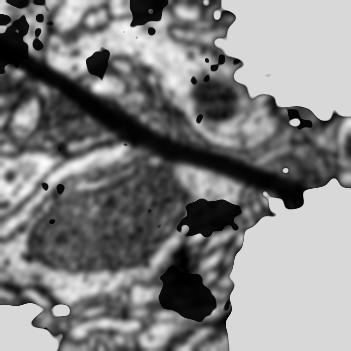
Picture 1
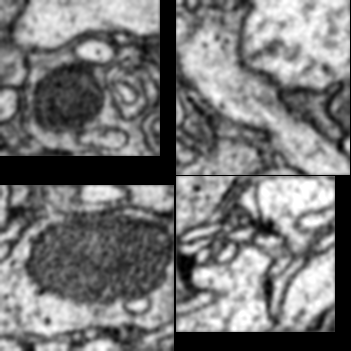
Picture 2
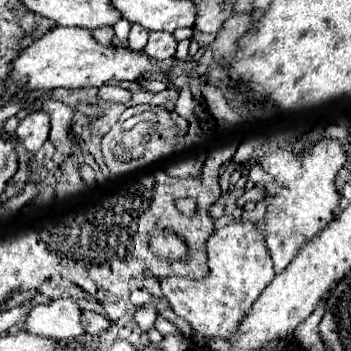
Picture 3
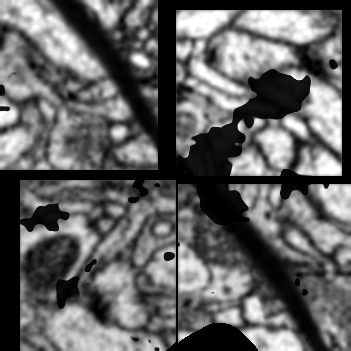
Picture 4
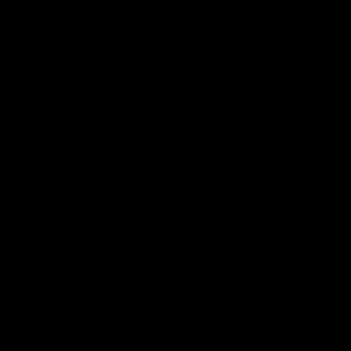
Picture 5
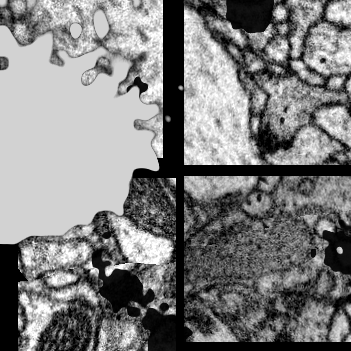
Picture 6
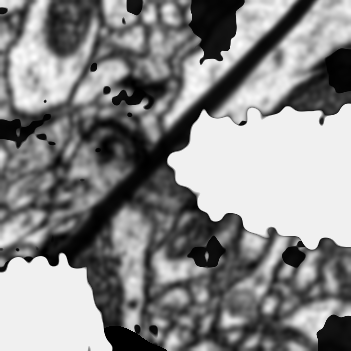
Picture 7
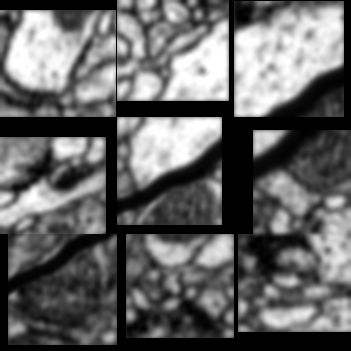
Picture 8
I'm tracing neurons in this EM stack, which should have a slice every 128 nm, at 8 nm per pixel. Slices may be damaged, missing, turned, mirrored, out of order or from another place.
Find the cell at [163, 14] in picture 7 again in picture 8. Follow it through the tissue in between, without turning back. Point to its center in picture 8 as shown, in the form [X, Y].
[175, 11]

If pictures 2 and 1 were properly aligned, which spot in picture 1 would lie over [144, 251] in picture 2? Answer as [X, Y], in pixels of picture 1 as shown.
[151, 225]

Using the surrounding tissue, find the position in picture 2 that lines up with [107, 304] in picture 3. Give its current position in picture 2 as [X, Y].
[119, 343]

